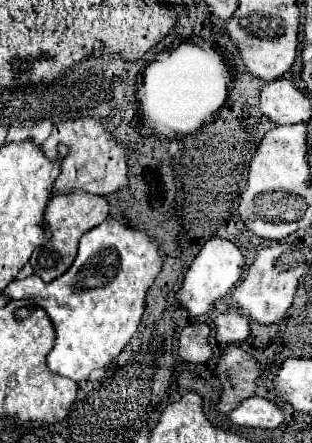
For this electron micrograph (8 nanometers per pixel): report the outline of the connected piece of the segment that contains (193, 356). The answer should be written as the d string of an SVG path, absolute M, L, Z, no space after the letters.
M190 324L180 332L178 354L186 362L206 362L212 356L212 348L208 344L210 328L208 324Z

